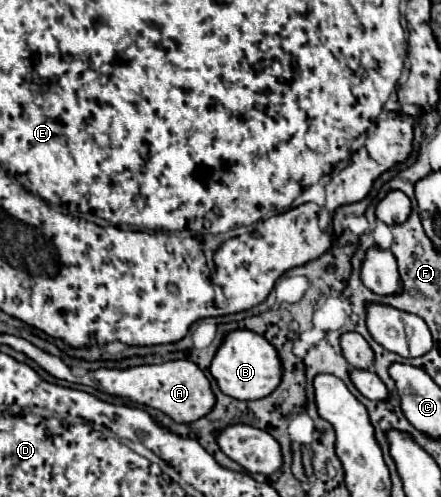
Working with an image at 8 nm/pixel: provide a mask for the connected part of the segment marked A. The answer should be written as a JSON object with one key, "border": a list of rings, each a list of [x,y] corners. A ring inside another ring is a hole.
{"border":[[[169,361],[161,365],[141,365],[131,369],[97,369],[95,383],[89,383],[93,389],[99,389],[107,395],[125,397],[133,403],[147,405],[153,409],[163,411],[169,415],[175,423],[193,423],[201,417],[205,417],[213,409],[213,389],[209,379],[203,375],[203,371],[187,361]]]}

